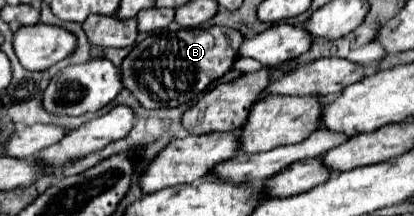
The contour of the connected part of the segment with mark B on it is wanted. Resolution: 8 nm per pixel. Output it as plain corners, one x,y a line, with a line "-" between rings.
230,27
154,31
122,61
122,83
144,109
180,107
196,101
196,95
232,69
242,41
244,37

